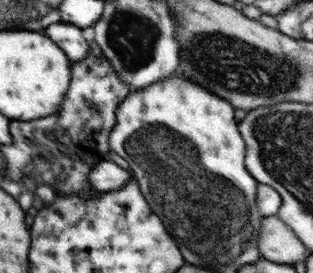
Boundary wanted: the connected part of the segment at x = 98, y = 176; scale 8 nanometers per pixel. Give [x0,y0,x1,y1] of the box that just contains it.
[89,159,131,192]

